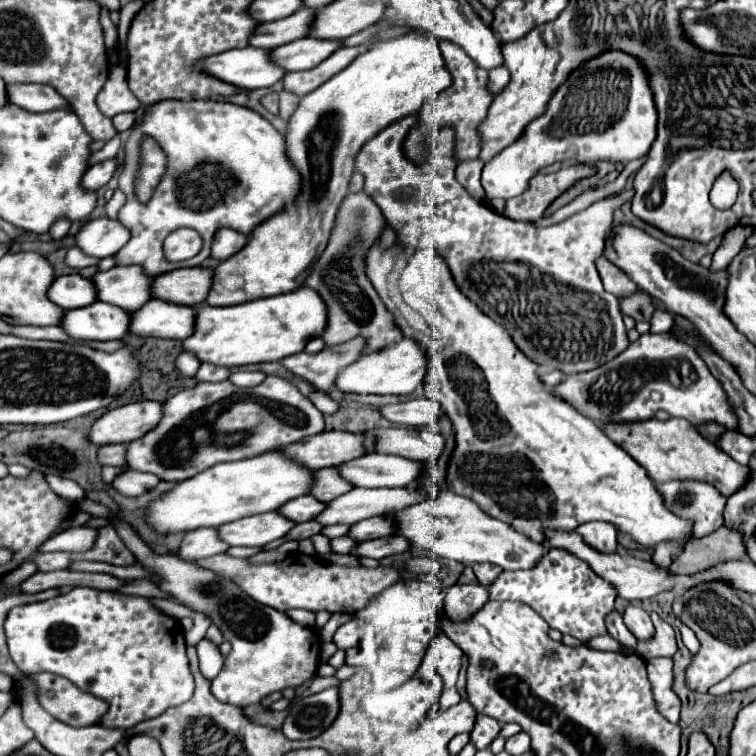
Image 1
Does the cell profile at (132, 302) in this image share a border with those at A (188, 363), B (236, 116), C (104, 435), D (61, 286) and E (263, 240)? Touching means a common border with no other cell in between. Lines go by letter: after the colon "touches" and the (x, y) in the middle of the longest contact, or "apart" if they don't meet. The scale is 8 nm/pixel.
A: apart
B: touches (140, 265)
C: apart
D: touches (95, 288)
E: apart

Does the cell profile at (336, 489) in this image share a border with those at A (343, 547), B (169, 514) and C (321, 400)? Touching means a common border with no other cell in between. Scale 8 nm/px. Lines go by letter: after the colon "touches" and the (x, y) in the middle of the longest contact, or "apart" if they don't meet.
A: apart
B: touches (314, 482)
C: apart

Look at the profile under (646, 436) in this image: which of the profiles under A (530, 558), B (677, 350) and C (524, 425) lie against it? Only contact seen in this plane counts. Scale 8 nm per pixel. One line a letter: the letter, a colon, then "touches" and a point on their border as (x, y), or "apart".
A: apart
B: touches (626, 421)
C: touches (626, 453)

